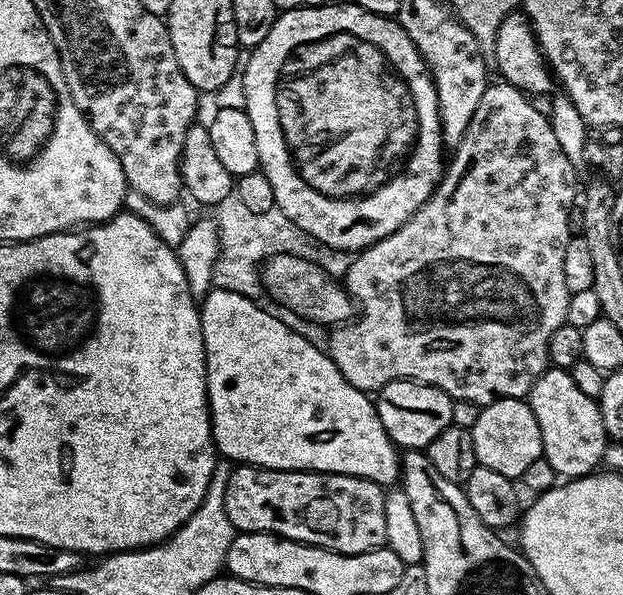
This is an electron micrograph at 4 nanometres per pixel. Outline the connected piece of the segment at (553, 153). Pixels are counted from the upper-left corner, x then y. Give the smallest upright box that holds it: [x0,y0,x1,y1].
[325,84,577,407]

